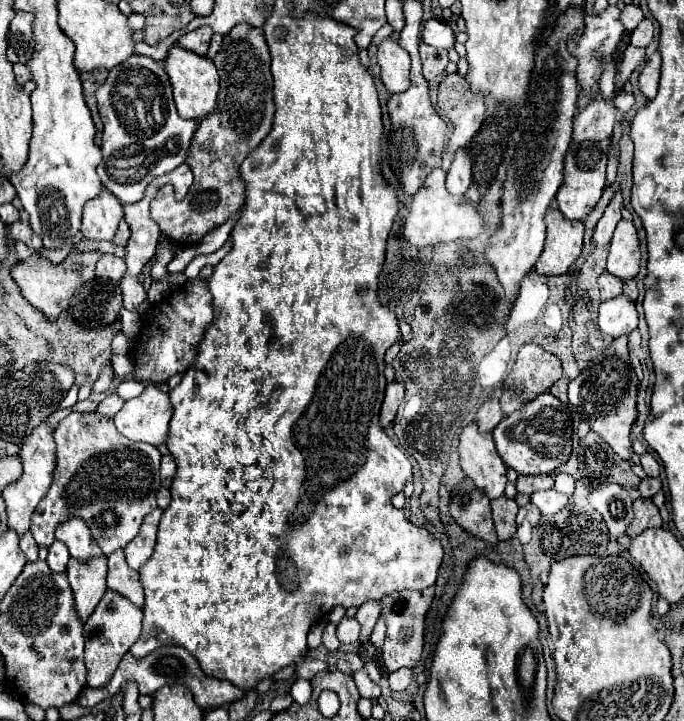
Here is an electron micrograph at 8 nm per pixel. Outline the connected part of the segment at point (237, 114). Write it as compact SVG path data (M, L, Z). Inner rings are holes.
M246 23L236 25L224 35L214 65L220 75L216 109L200 121L192 139L192 155L188 155L194 183L182 201L174 199L172 187L162 187L152 201L152 219L168 239L180 245L198 243L208 231L220 227L242 207L246 201L246 187L240 177L240 163L264 141L272 127L274 101L270 53L262 29Z

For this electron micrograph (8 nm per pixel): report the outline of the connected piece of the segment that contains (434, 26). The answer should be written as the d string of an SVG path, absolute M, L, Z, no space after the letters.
M428 19L424 23L424 31L422 31L422 41L438 47L438 49L452 49L456 43L456 37L452 33L452 27L440 19Z

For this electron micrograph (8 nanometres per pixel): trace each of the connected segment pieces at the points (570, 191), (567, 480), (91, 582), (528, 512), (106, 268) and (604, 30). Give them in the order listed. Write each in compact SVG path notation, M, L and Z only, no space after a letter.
M608 139L600 143L594 143L594 141L570 143L566 151L566 159L564 159L564 181L556 193L558 209L568 221L582 221L598 203L604 189L606 163L608 163Z
M558 473L554 477L554 489L558 493L564 493L564 495L572 495L572 489L574 489L574 479L566 473Z
M70 559L66 575L74 597L74 609L80 615L80 621L86 623L108 589L106 559L100 559L100 563L92 563L92 567L88 567L88 563L76 563L76 559Z
M528 503L528 505L520 507L516 521L518 521L518 525L522 525L522 521L526 519L526 521L530 521L530 525L536 525L536 523L540 521L540 517L542 517L542 515L540 515L540 511L536 511L536 507L532 507L532 505Z
M110 253L102 255L100 261L96 263L96 275L98 277L104 277L104 279L110 279L110 281L120 281L122 275L126 273L126 263Z
M608 5L600 15L586 15L586 29L580 39L572 39L570 47L578 59L580 89L592 97L602 73L600 61L612 59L624 27L620 23L620 9Z

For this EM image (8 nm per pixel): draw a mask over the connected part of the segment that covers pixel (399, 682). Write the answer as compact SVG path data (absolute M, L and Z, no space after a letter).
M400 669L400 671L388 675L388 681L390 681L390 689L392 691L406 691L410 687L412 679L414 679L412 669Z

